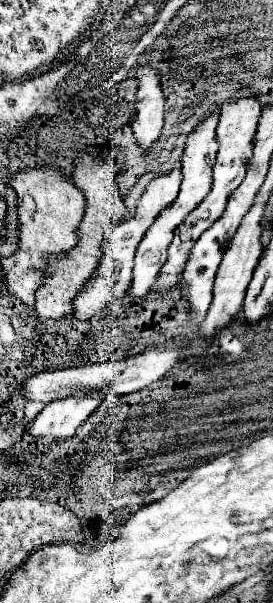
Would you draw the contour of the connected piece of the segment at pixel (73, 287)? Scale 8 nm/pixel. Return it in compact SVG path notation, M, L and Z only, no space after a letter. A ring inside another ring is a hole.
M84 153L80 155L80 161L74 167L74 175L80 175L80 191L86 197L84 207L84 219L78 225L78 243L74 249L66 251L66 255L52 257L48 263L48 269L44 271L46 281L36 289L36 311L40 317L58 319L72 311L72 301L76 299L76 293L84 289L84 285L94 277L98 261L102 257L102 241L104 241L104 229L118 223L124 213L124 201L116 185L116 171L114 163L106 161L98 155Z

